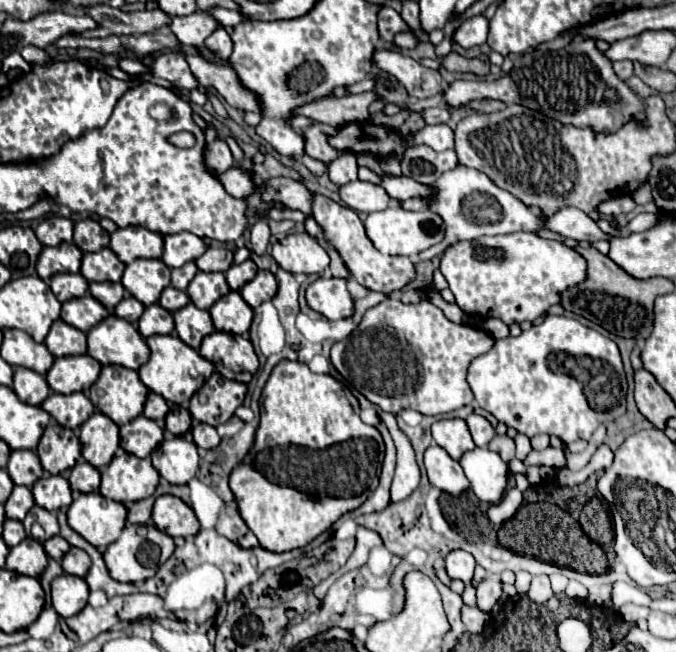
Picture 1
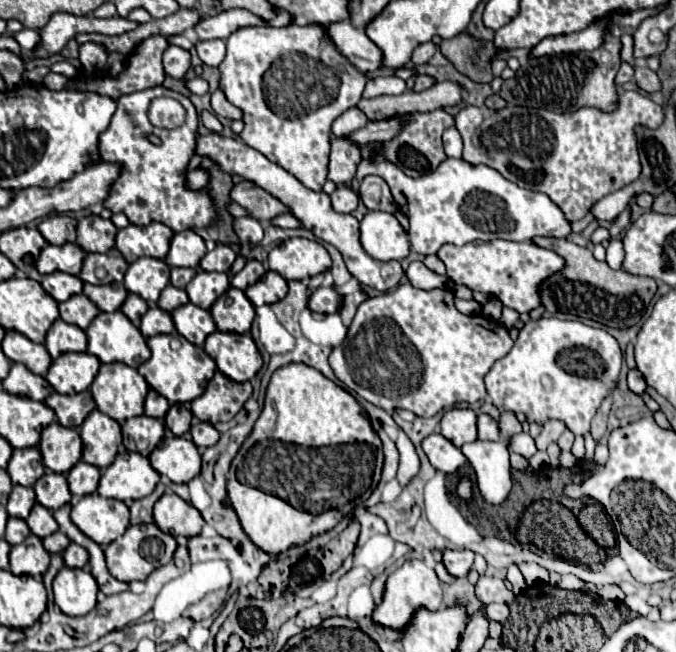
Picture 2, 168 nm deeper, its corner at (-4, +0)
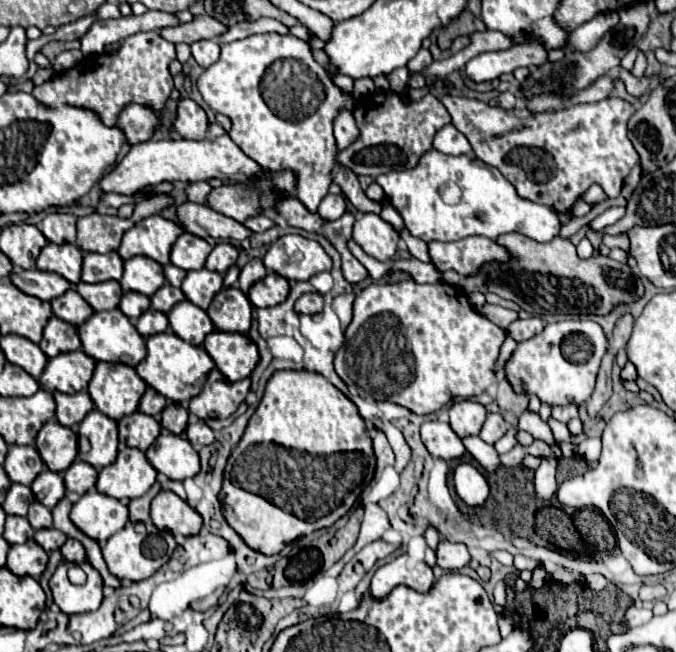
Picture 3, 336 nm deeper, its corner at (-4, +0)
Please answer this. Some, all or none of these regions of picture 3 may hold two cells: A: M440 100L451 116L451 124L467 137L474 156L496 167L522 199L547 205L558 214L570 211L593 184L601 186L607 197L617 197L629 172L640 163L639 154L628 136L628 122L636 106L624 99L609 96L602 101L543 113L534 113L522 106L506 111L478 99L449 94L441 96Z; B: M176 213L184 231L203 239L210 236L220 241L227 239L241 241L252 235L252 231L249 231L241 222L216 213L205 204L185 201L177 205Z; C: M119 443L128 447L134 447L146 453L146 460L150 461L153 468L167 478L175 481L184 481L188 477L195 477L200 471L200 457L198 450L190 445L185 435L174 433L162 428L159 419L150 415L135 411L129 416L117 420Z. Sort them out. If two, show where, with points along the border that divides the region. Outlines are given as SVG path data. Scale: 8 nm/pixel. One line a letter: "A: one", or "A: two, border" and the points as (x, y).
A: one
B: one
C: two, border (162, 428), (156, 439), (145, 451)

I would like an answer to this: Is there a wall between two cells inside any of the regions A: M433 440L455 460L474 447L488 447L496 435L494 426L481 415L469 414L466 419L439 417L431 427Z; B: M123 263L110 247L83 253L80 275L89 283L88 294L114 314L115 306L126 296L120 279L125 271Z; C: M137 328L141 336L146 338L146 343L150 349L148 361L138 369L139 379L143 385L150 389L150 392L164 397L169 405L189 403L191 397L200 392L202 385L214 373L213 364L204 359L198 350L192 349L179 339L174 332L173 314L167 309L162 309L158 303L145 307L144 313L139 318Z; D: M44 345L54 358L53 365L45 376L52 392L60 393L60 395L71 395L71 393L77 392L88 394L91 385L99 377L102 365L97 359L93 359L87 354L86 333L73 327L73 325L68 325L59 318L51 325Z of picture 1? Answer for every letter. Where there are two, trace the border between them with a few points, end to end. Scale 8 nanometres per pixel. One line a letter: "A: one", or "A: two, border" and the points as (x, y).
A: two, border (463, 420), (466, 422), (471, 438), (476, 445)
B: two, border (119, 282), (104, 280), (89, 283)
C: two, border (174, 333), (153, 334), (146, 338)
D: two, border (86, 354), (67, 354), (54, 358)

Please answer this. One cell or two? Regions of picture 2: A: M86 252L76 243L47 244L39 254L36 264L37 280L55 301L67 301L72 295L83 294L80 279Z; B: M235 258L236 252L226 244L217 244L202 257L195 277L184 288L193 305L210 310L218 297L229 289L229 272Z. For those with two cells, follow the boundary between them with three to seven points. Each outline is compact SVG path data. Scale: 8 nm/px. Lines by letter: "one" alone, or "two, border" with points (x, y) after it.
A: two, border (39, 276), (56, 270), (78, 276)
B: two, border (199, 268), (207, 271), (226, 271), (228, 273)

